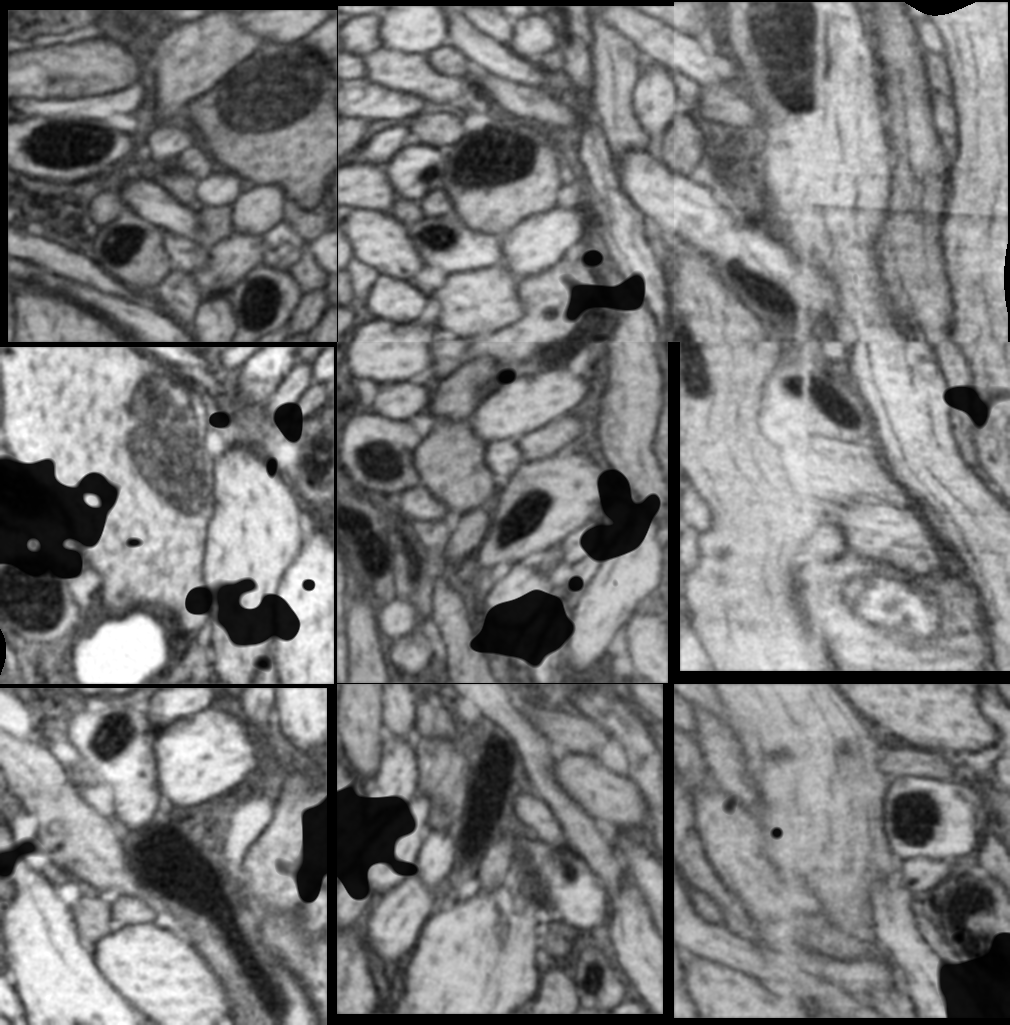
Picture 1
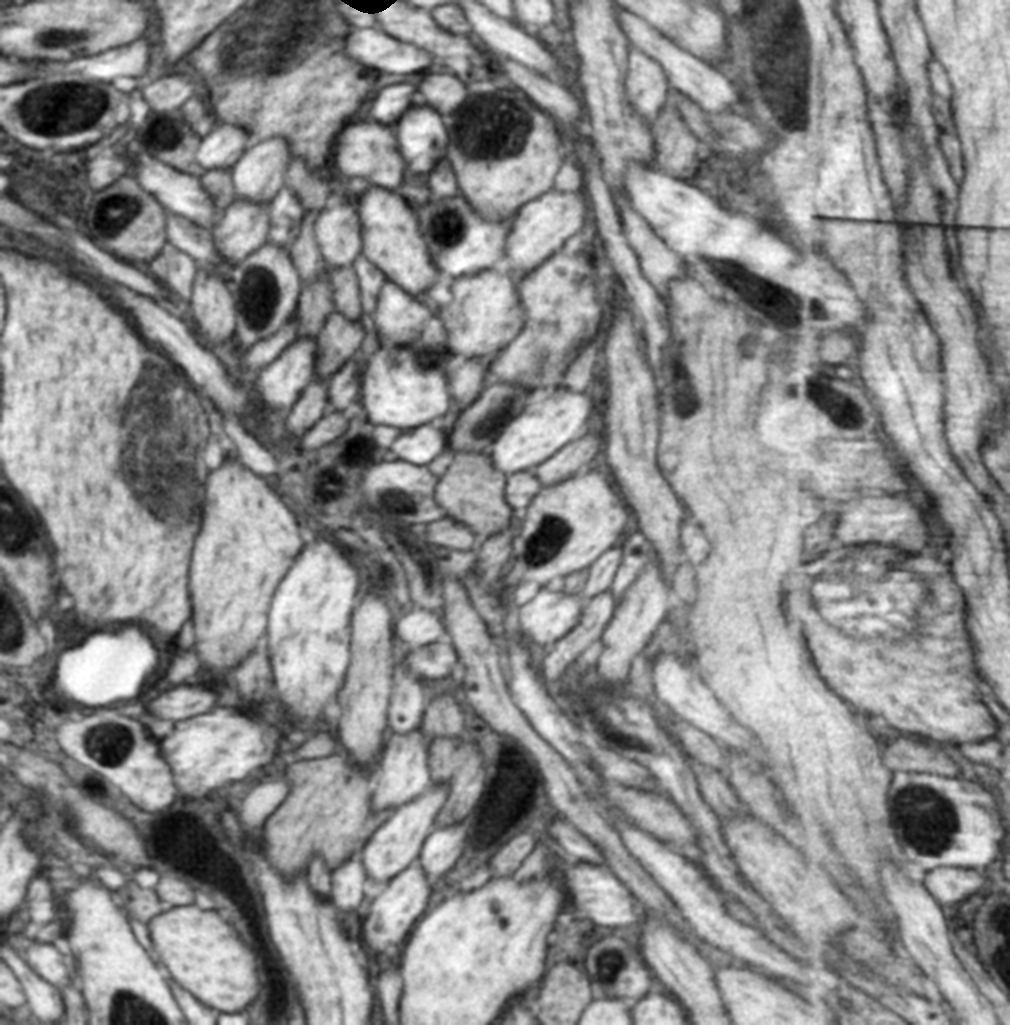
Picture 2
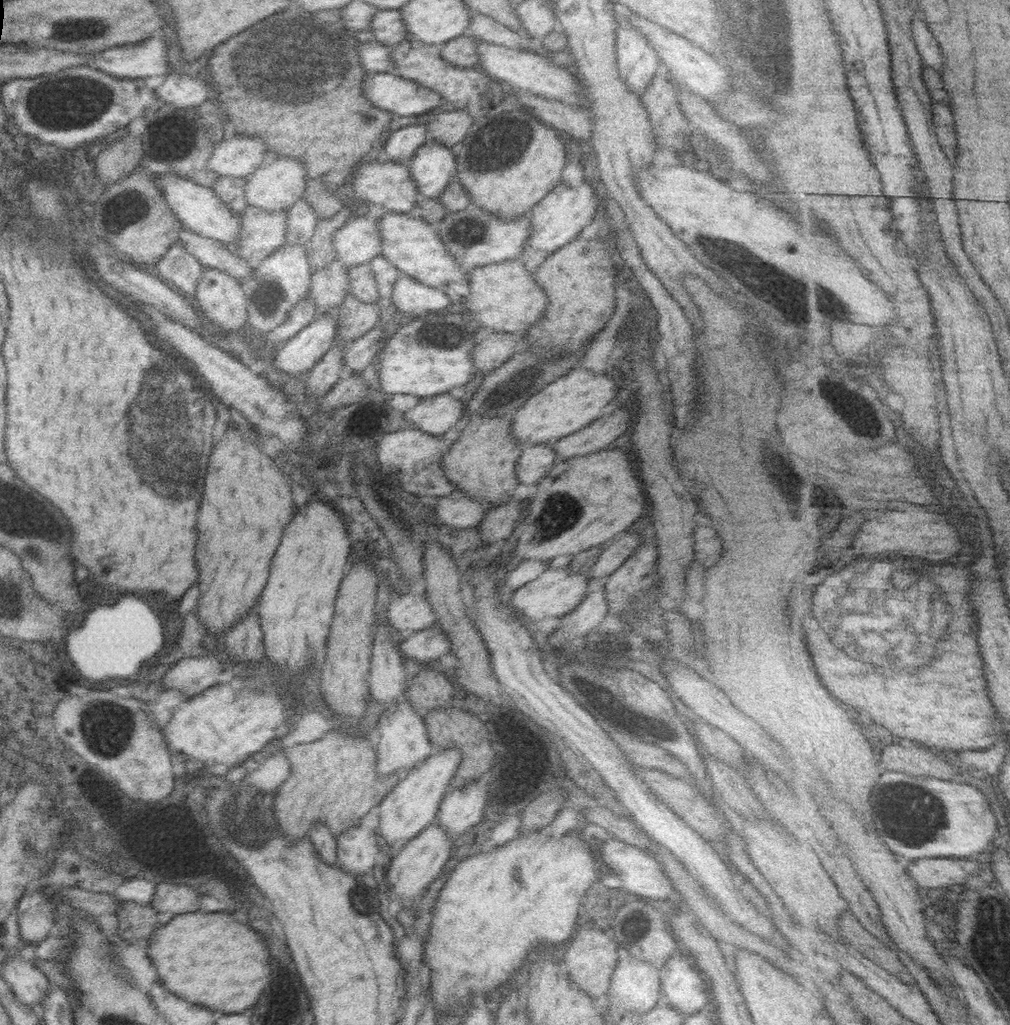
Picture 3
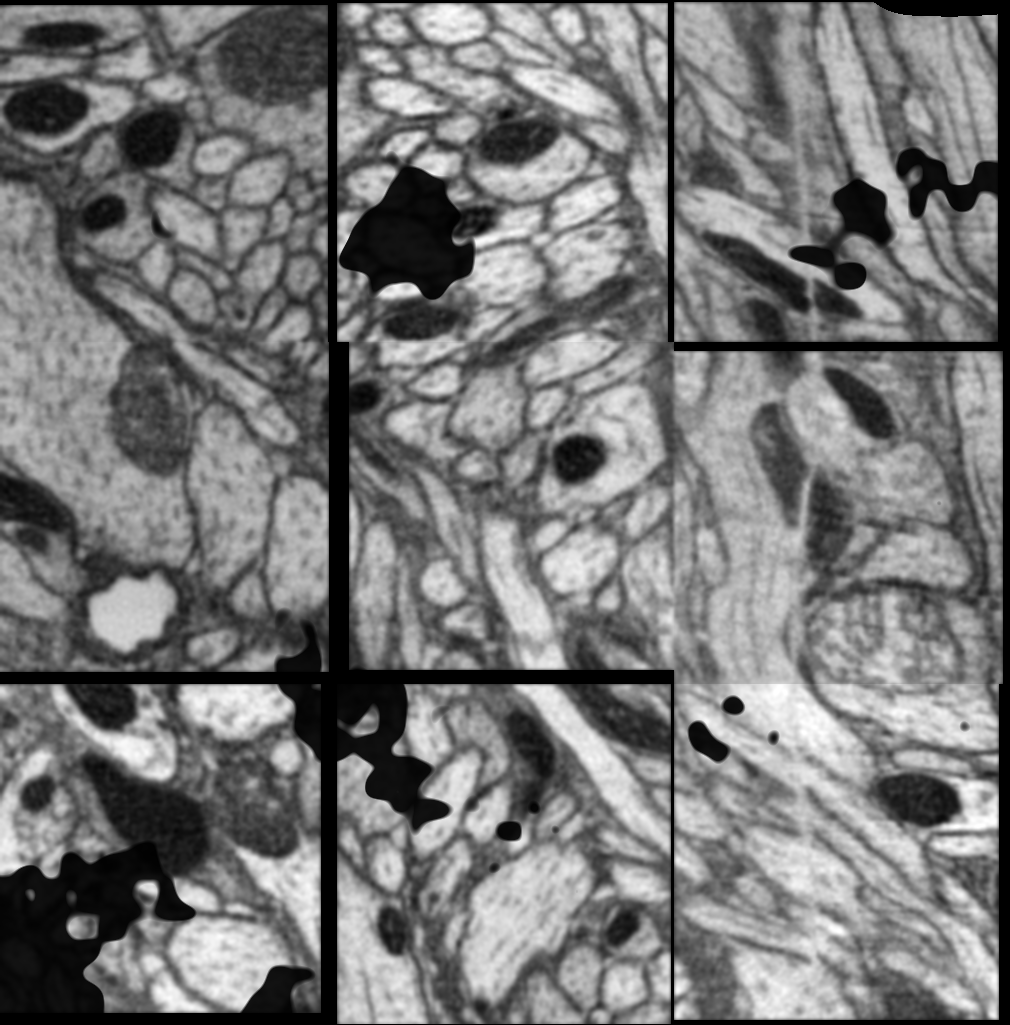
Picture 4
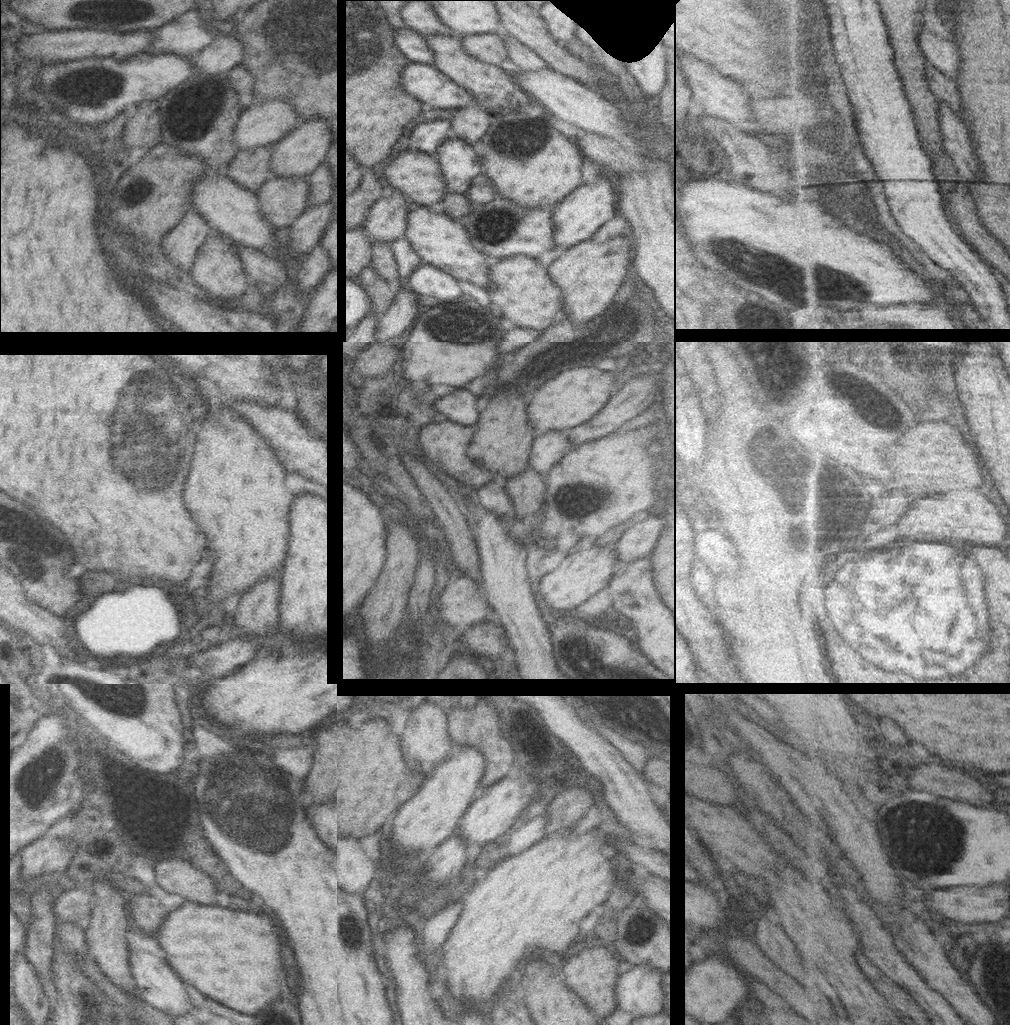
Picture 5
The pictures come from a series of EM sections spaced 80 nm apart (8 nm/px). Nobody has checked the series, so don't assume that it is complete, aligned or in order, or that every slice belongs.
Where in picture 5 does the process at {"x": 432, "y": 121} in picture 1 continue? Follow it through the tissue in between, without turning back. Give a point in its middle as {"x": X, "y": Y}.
{"x": 468, "y": 124}

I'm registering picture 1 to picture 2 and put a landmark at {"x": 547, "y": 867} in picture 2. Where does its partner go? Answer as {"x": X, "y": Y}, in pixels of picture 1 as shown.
{"x": 538, "y": 862}

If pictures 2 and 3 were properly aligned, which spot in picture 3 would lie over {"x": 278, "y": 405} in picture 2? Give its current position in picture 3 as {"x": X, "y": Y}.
{"x": 285, "y": 386}

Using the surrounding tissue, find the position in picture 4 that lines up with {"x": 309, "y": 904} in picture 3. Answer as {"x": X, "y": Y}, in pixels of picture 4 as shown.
{"x": 344, "y": 934}

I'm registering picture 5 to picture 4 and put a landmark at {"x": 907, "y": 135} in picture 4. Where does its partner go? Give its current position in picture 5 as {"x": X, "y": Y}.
{"x": 916, "y": 63}

